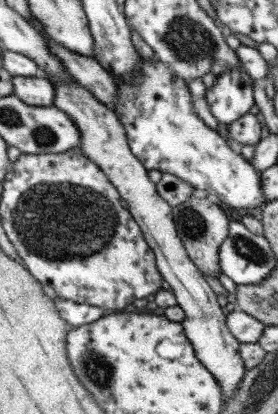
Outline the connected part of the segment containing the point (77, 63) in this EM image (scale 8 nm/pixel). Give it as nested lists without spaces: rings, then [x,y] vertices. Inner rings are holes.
[[[31,18],[28,22],[43,35],[47,48],[51,50],[55,59],[59,60],[59,64],[63,66],[66,73],[84,89],[87,89],[99,103],[112,109],[114,101],[117,101],[117,88],[115,88],[113,76],[101,68],[95,59],[81,57],[81,55],[75,55],[59,47],[58,43],[53,42],[53,39],[49,39],[43,33],[35,18]]]

